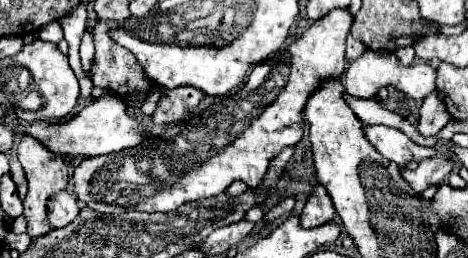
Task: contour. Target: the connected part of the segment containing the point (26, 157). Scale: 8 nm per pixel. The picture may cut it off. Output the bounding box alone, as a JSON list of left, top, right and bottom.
[18,136,68,240]

